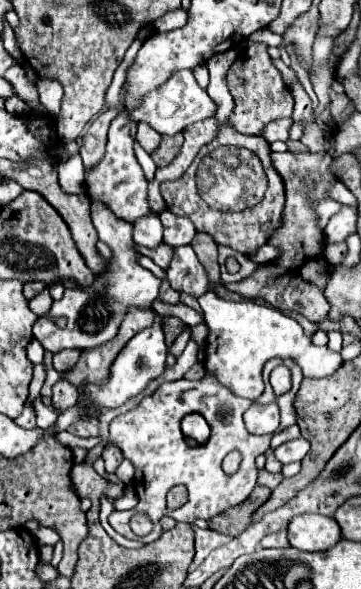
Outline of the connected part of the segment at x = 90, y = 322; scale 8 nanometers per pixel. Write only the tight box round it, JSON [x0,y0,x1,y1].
[34,204,160,352]

